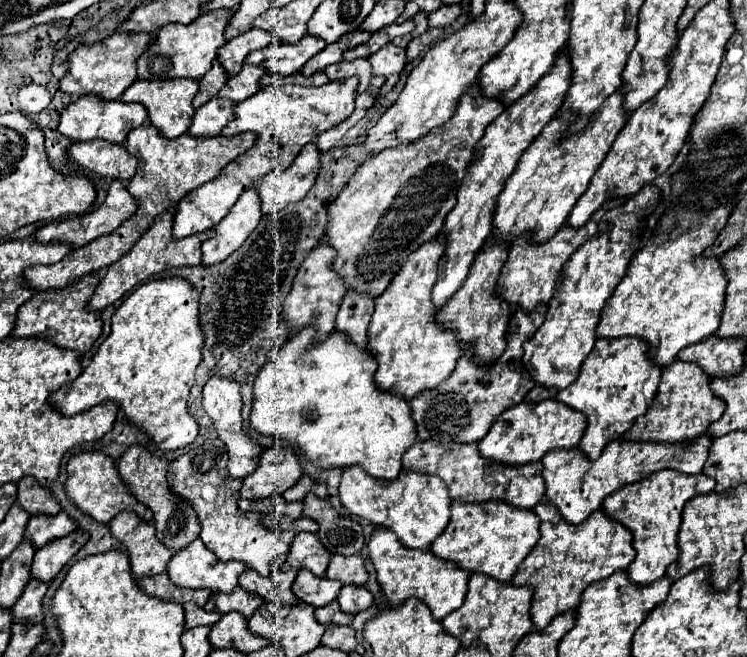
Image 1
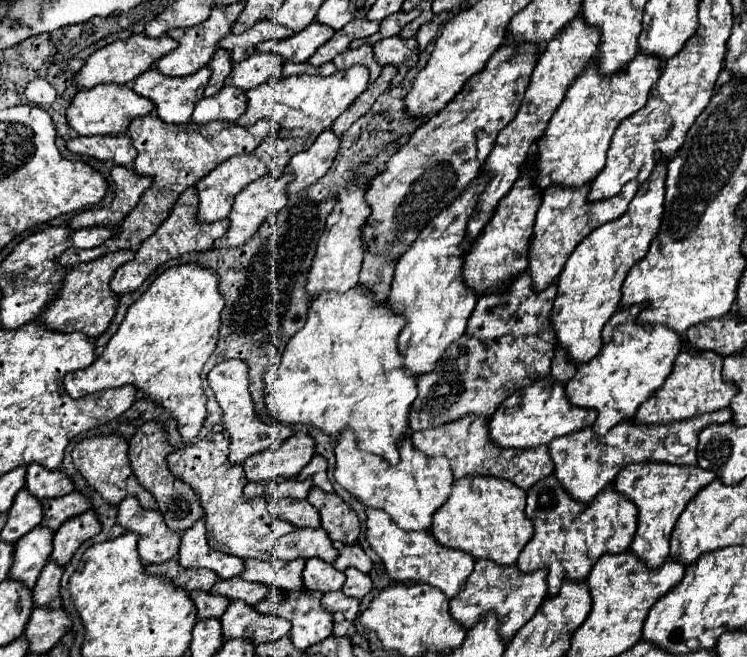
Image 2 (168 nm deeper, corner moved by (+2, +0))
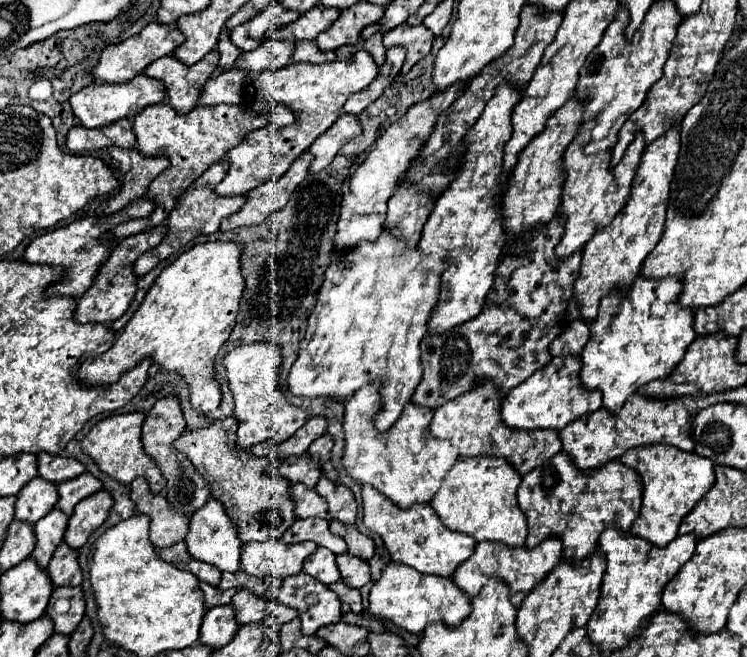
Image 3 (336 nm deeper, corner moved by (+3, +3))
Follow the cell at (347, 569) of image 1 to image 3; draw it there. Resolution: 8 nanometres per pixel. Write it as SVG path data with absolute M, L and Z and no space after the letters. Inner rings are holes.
M332 521L330 523L330 531L346 541L348 555L360 557L364 561L370 561L370 557L374 555L374 543L372 543L372 539L366 537L366 535L362 535L356 527L344 527L340 521Z

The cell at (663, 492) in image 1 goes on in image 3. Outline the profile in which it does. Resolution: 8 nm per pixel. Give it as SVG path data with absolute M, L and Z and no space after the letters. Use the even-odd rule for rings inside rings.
M636 447L634 451L626 451L626 455L622 455L620 459L624 465L632 467L640 481L642 481L642 511L638 515L638 519L632 523L630 533L636 537L642 537L646 541L650 541L656 547L666 547L678 533L678 525L682 523L682 519L692 511L692 507L710 491L710 487L714 485L714 463L710 463L710 459L700 457L696 453L686 453L686 451L678 451L676 447Z

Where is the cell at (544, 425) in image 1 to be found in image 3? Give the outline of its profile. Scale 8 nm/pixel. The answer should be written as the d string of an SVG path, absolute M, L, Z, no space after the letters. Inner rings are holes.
M568 355L564 357L554 357L544 369L538 369L530 379L526 379L526 383L520 383L518 387L514 387L514 391L510 391L500 405L500 415L502 421L516 431L534 431L534 429L554 429L560 431L564 429L568 423L580 419L582 415L590 415L594 411L598 411L602 407L602 393L600 391L590 391L584 389L578 377L580 371L580 357L572 357Z

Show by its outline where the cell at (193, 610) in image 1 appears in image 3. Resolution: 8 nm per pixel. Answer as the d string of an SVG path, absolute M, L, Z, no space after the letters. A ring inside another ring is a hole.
M200 583L200 589L204 593L204 607L206 609L212 609L216 605L230 605L232 601L232 595L236 593L236 589L228 589L228 591L222 591L218 587L212 587L208 583Z

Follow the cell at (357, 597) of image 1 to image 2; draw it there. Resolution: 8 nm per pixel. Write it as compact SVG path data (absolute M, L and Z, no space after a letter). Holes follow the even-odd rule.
M347 568L347 570L345 570L345 576L347 576L347 580L345 580L345 584L343 584L343 594L353 596L353 598L359 598L359 600L361 600L365 594L369 594L369 590L371 590L371 586L373 586L369 574L359 572L357 568Z

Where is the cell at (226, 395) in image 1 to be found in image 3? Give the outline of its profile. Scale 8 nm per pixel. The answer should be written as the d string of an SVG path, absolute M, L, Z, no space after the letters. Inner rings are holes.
M274 343L242 345L224 357L226 379L228 379L230 393L234 397L234 417L240 423L236 431L238 435L236 445L240 449L250 449L252 445L274 437L278 431L290 431L292 435L308 419L308 413L300 407L290 405L284 393L280 391L278 387L280 365L282 365L282 353L280 353L280 347Z

